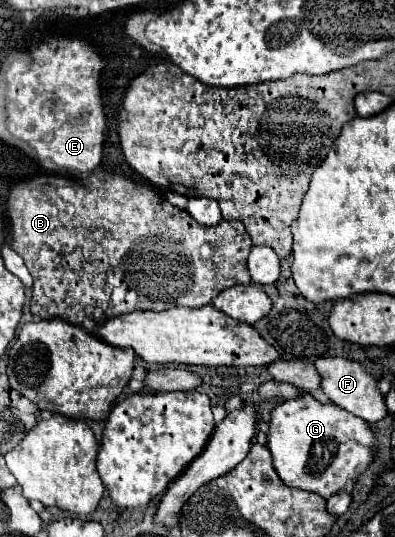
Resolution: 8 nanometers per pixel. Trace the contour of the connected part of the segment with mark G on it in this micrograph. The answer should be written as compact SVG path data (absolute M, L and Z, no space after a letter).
M301 390L297 398L289 398L271 410L267 446L273 454L273 466L277 474L287 486L317 492L323 498L329 498L331 494L357 482L357 478L371 466L379 442L377 442L373 428L365 420L355 418L353 414L349 414L347 410L341 410L339 406L331 402L327 404L319 402L311 392Z

